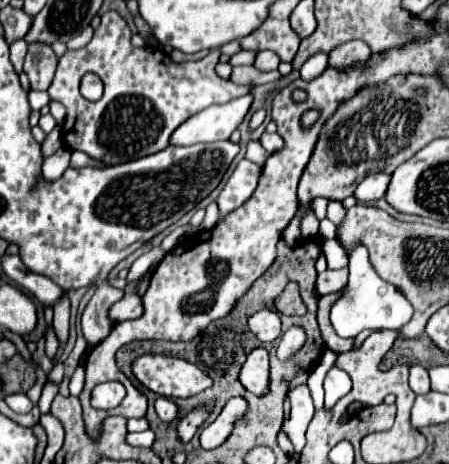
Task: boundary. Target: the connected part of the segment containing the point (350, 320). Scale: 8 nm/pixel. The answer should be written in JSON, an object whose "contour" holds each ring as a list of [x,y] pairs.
{"contour":[[[363,245],[353,249],[349,257],[349,283],[331,307],[331,323],[337,335],[345,339],[355,339],[365,329],[373,331],[399,329],[411,319],[411,315],[413,315],[411,303],[407,303],[407,299],[401,295],[401,291],[395,285],[383,281],[377,275],[377,271],[369,261],[367,249]]]}

